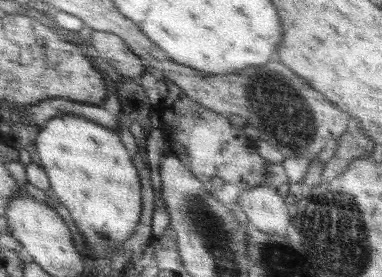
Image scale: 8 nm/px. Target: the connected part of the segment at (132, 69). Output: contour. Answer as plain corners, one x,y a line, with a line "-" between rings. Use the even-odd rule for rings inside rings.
93,30
90,36
91,45
98,51
99,57
107,59
107,62
122,76
137,79
145,73
146,67
119,34

